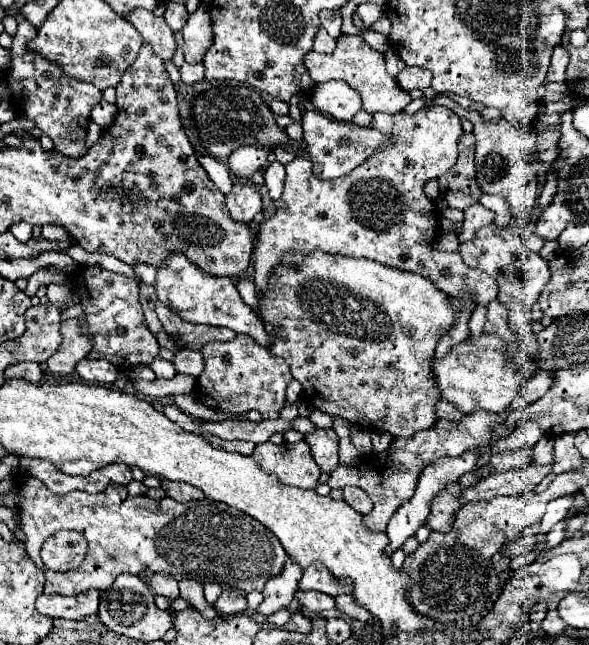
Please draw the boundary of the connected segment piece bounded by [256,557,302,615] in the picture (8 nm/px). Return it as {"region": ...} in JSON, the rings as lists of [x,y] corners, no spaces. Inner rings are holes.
{"region":[[[288,557],[282,571],[266,581],[266,587],[262,591],[264,601],[256,611],[262,615],[272,615],[278,609],[286,607],[294,599],[294,591],[298,589],[300,577],[302,577],[302,567]]]}

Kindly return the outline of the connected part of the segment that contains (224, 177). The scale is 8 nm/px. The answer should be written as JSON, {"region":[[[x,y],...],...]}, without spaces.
{"region":[[[198,155],[198,161],[200,161],[200,165],[206,169],[208,177],[216,183],[216,187],[220,187],[224,195],[228,195],[228,191],[230,191],[232,185],[234,185],[228,167],[226,167],[222,161],[218,161],[216,157],[212,157],[212,155]]]}

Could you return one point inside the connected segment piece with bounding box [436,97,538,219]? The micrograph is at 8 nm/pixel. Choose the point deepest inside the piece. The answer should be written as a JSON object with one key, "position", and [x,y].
{"position":[504,167]}

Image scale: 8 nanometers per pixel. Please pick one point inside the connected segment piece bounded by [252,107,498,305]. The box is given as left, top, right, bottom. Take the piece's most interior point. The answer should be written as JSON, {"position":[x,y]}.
{"position":[379,210]}

